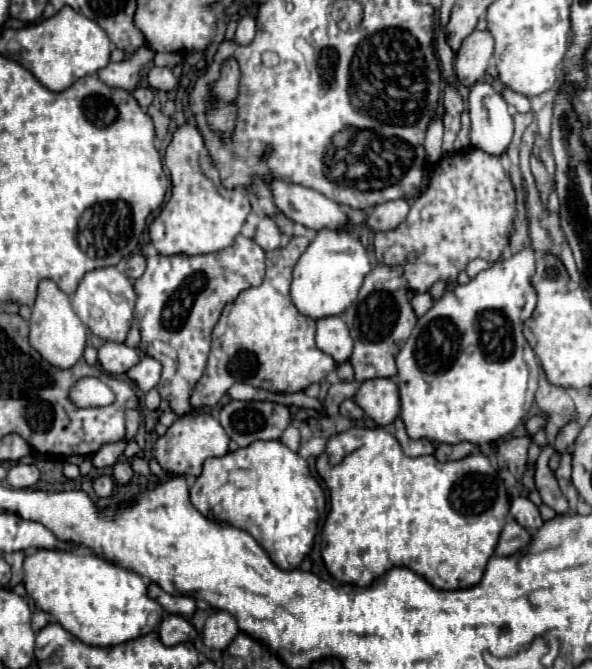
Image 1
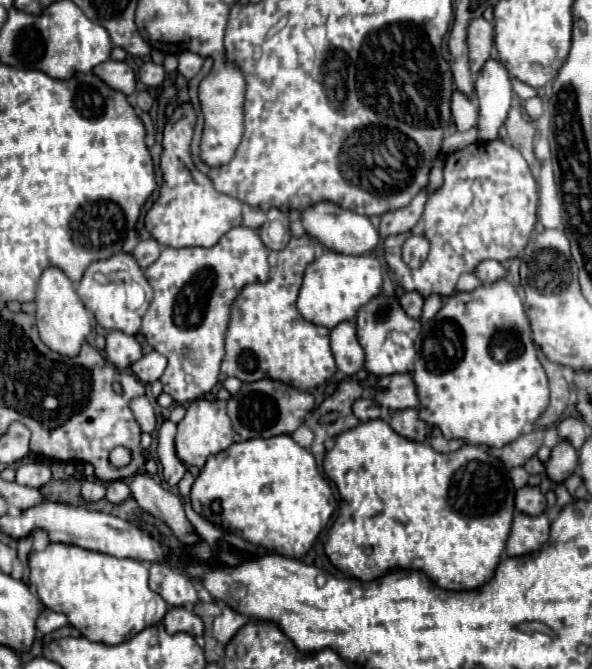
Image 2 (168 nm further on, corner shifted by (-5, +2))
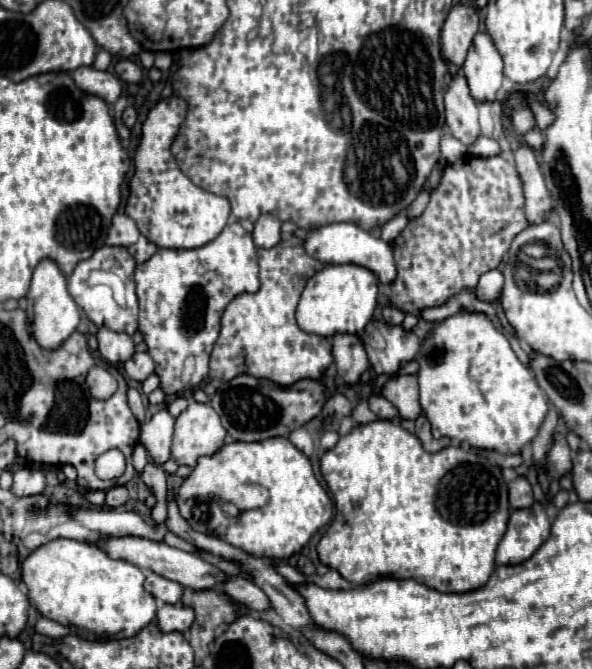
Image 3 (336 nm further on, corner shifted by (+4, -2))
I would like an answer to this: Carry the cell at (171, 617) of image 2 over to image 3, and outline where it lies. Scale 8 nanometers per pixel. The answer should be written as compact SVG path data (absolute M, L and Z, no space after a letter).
M181 603L161 605L157 609L157 625L163 633L171 633L171 631L185 633L193 625L193 609L183 607Z

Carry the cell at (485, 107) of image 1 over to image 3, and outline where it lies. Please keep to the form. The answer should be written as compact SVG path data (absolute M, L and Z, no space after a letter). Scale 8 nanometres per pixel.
M477 33L463 63L471 97L477 103L495 101L503 83L503 59L487 33Z

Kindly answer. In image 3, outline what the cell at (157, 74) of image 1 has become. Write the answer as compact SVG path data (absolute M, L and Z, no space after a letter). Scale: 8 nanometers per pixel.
M123 59L115 65L115 71L119 75L119 79L123 79L125 83L139 83L141 77L143 77L143 69L131 61L131 59Z

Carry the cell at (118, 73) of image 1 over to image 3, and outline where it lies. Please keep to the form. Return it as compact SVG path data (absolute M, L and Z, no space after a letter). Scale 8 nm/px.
M79 67L73 73L73 79L79 89L105 99L107 103L115 103L121 95L121 81L111 71L99 71L95 67Z

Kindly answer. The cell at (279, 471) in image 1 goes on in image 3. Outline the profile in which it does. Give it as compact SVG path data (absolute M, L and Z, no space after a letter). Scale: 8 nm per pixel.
M271 437L267 441L253 443L235 441L231 445L223 445L223 449L211 457L199 457L197 467L183 481L175 501L181 517L195 531L215 535L255 557L269 559L289 559L299 553L311 535L333 517L333 503L315 479L309 459L287 437Z

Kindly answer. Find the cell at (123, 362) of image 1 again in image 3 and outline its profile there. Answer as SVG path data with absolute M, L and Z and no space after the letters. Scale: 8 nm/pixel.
M101 327L97 331L97 341L99 341L101 357L109 363L125 363L135 353L133 341L127 333L115 333L107 327Z

